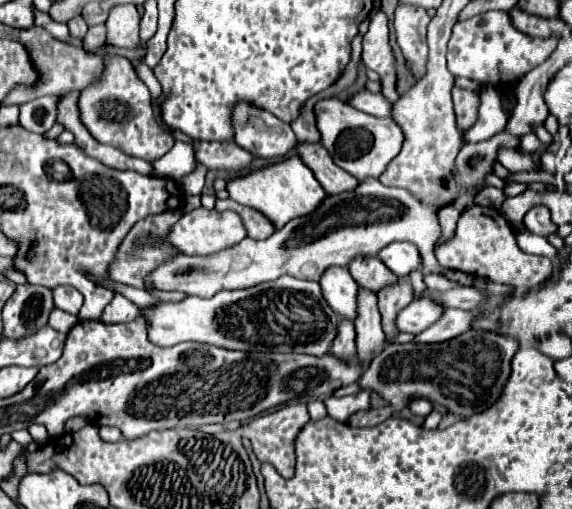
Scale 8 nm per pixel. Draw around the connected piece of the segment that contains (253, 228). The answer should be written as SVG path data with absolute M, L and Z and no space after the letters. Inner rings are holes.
M217 199L217 205L215 205L217 211L223 211L223 209L231 209L231 211L237 211L241 213L243 217L243 223L245 223L245 229L247 229L247 235L253 237L253 239L265 239L269 237L275 227L273 223L263 215L263 213L257 213L257 209L251 209L251 207L245 207L233 199Z

